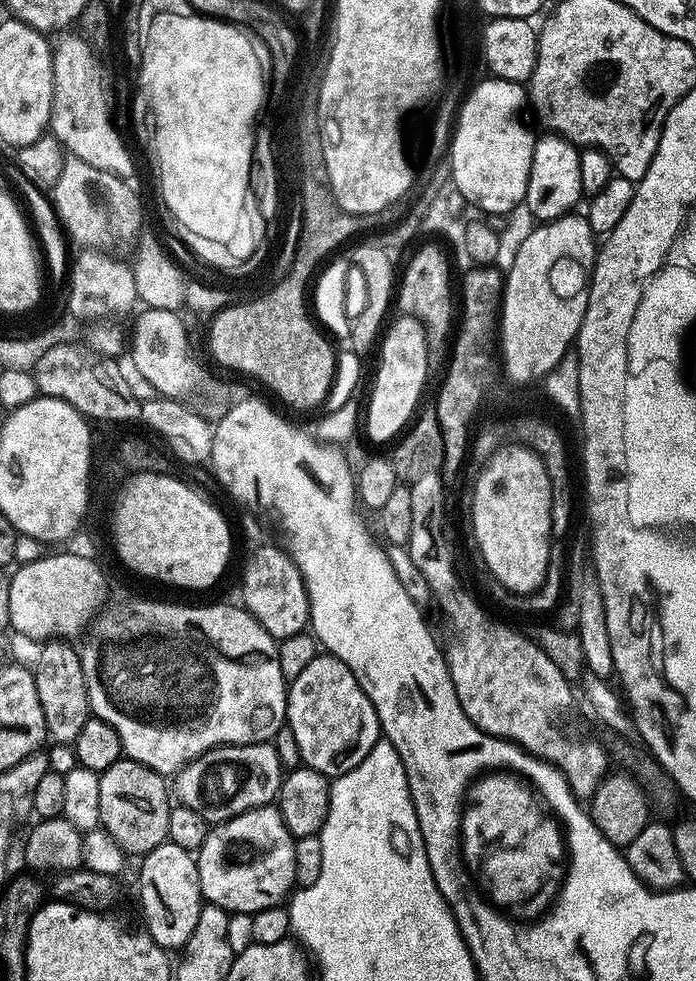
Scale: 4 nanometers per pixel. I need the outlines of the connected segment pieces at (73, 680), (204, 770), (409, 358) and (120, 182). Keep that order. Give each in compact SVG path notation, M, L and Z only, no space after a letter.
M52 638L39 645L40 653L34 663L38 702L42 702L42 714L46 718L48 736L58 744L72 744L90 718L86 678L83 677L80 653L64 638Z
M265 742L263 744L230 744L223 747L212 748L208 752L204 752L196 760L189 763L186 767L181 769L174 776L174 781L176 781L176 788L174 784L174 792L176 792L180 797L178 797L179 803L190 806L192 810L198 810L198 814L202 814L202 818L206 818L209 825L215 826L217 824L223 824L225 820L234 818L238 814L243 812L249 812L251 808L263 808L265 806L271 805L273 801L277 799L280 795L280 782L282 779L282 769L280 767L280 759L276 753L276 745L272 742Z
M401 315L399 319L387 325L378 344L380 365L376 368L376 385L368 400L368 436L376 444L395 441L409 427L421 403L424 384L429 383L428 343L424 328L413 316Z
M69 155L50 193L63 231L88 250L112 250L115 244L124 244L132 235L135 237L141 231L140 200L128 184L131 183L125 177L98 170L90 162Z

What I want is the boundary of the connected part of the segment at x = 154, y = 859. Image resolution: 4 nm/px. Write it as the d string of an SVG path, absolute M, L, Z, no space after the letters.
M171 842L159 844L139 861L140 908L144 911L147 935L165 950L183 949L184 943L194 934L198 914L206 901L200 892L200 875L196 856Z

